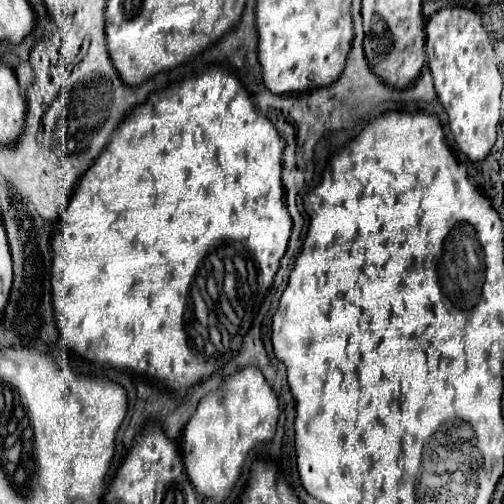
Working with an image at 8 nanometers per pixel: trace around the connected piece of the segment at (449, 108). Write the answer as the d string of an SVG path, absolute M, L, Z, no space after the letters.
M466 7L436 11L426 23L426 57L438 99L448 113L454 141L470 161L484 159L496 141L502 75L480 15Z

